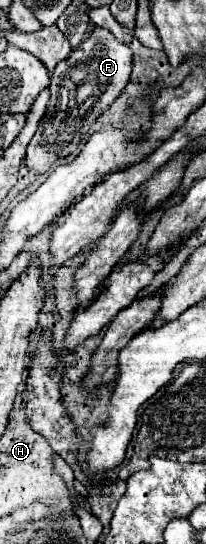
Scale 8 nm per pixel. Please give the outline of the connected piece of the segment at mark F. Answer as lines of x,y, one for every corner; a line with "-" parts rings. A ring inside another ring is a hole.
96,28
72,54
62,60
50,82
50,102
44,120
40,122
26,154
26,168
30,172
46,174
54,160
66,158
70,146
78,146
84,142
86,134
94,120
112,106
112,102
122,94
128,84
132,70
132,50
128,44
118,42
110,30

